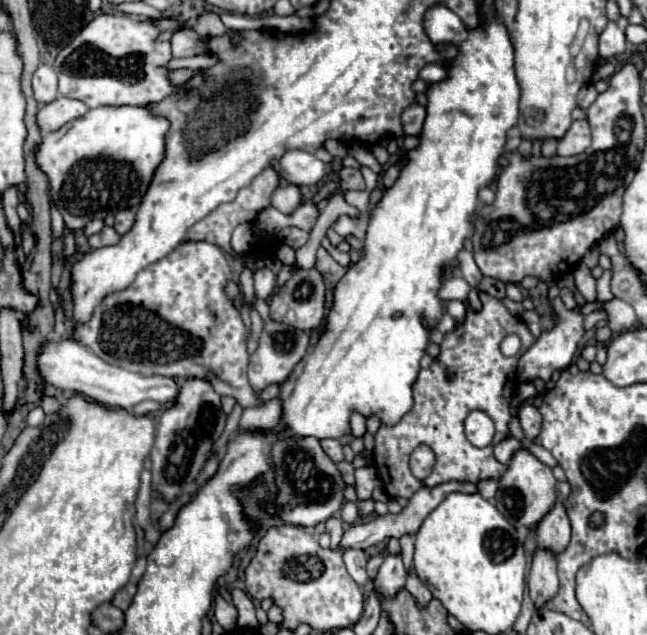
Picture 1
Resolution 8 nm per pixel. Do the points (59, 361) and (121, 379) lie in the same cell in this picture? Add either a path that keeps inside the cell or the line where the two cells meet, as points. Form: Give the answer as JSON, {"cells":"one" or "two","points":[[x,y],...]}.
{"cells":"one","points":[[63,365]]}

